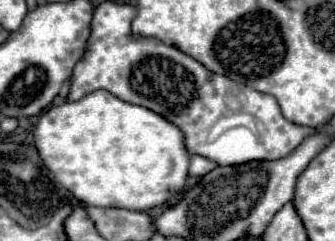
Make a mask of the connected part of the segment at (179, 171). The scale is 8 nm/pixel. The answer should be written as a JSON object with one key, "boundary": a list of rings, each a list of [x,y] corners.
{"boundary":[[[97,90],[91,92],[89,96],[77,100],[77,102],[63,102],[61,106],[53,106],[49,108],[49,112],[45,112],[37,126],[35,126],[35,146],[39,150],[39,154],[43,154],[43,162],[45,166],[55,174],[55,178],[59,178],[59,184],[65,186],[79,202],[87,204],[87,206],[101,206],[101,208],[127,208],[127,210],[149,210],[155,206],[163,206],[169,198],[173,198],[175,194],[179,194],[185,184],[187,184],[187,170],[189,170],[189,152],[185,148],[185,134],[169,120],[165,120],[161,114],[147,110],[143,106],[137,104],[129,104],[119,100],[117,96],[113,96],[107,90]]]}

